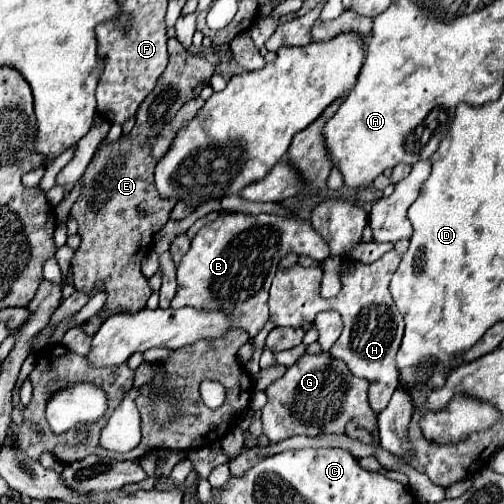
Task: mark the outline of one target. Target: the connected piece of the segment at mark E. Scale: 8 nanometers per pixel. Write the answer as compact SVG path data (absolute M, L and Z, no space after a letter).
M169 39L169 65L157 81L155 91L139 105L135 127L115 143L105 141L83 173L81 195L71 207L71 217L75 217L81 237L71 271L73 285L87 295L103 285L101 291L111 301L103 305L101 313L115 315L115 309L119 313L141 311L153 293L147 277L141 273L141 261L149 255L155 233L169 221L169 213L177 201L167 201L155 193L153 169L157 159L151 155L151 141L159 137L163 125L177 115L183 103L199 97L211 75L213 65L205 57L191 55L177 39Z

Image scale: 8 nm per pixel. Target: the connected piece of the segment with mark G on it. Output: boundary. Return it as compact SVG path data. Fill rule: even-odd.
M305 353L287 373L273 381L267 393L267 405L263 407L263 433L271 443L289 439L293 435L315 437L321 433L345 433L345 425L355 419L357 425L369 433L377 427L377 413L367 403L367 381L349 373L343 361L333 359L329 353L309 355Z

